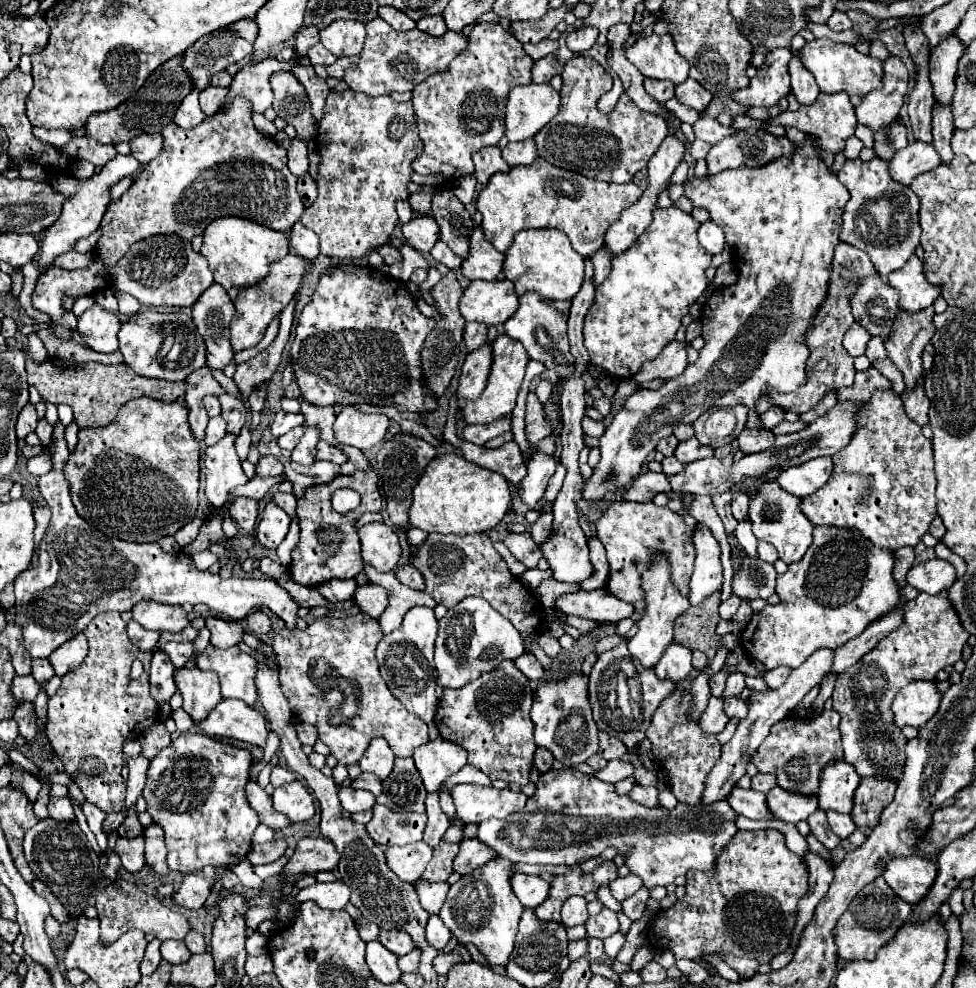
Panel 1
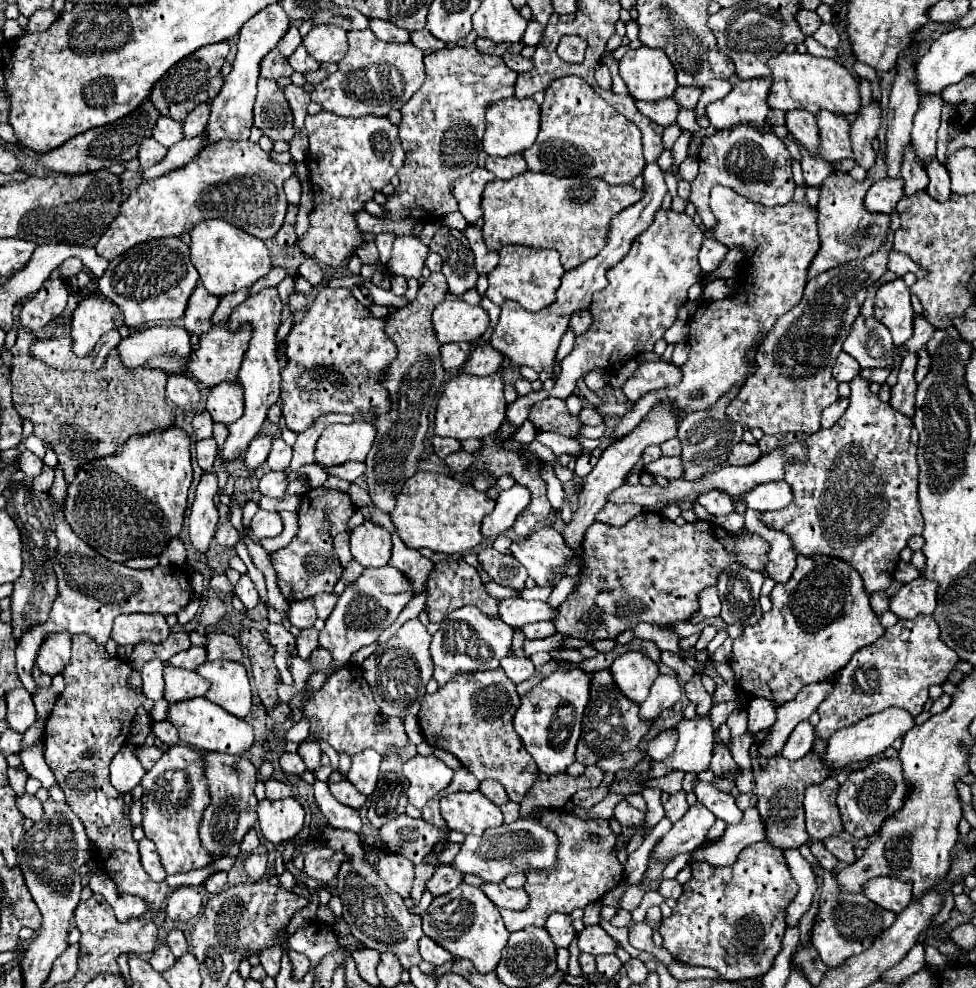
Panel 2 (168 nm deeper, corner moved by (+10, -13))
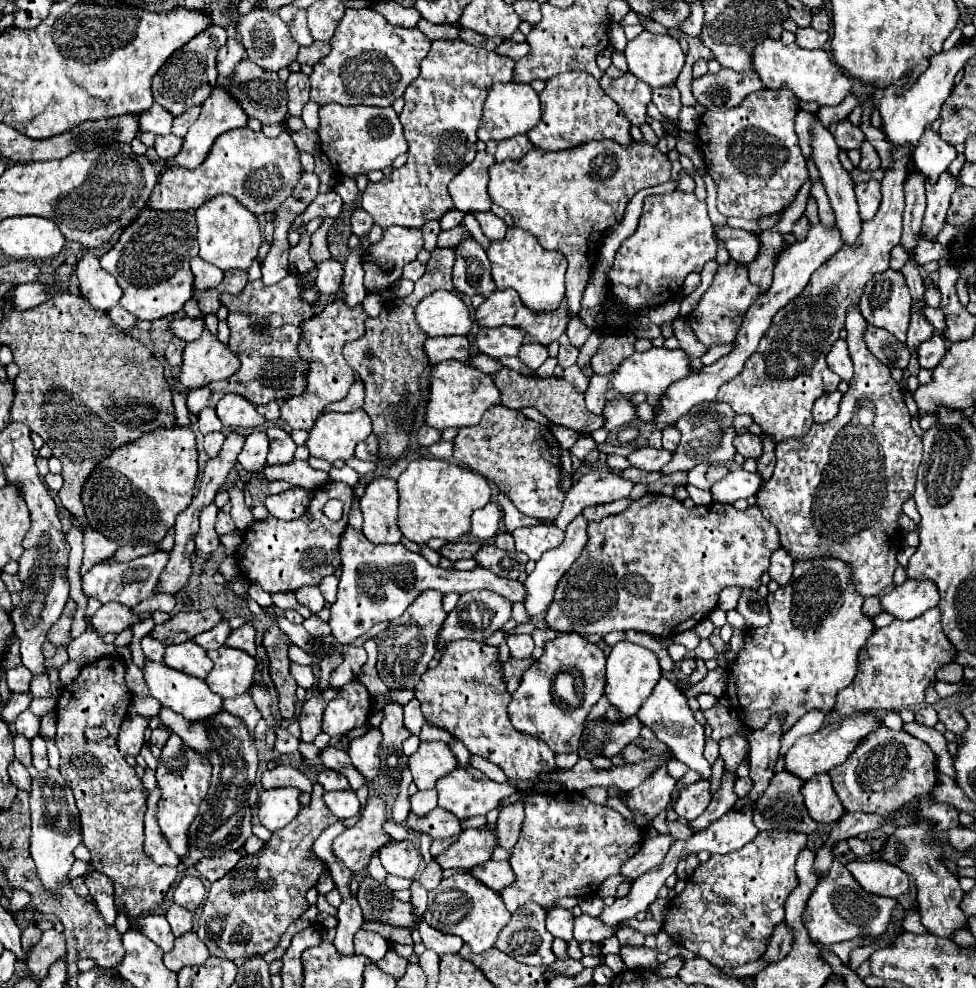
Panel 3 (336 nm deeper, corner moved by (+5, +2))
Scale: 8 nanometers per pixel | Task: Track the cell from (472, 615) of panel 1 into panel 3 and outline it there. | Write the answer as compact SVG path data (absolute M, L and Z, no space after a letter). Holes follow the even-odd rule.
M470 591L470 593L464 593L460 599L458 599L458 605L454 611L448 613L444 625L442 625L442 631L438 635L438 653L444 653L446 649L446 643L448 641L454 641L454 639L474 639L474 641L484 641L484 637L490 637L494 631L502 629L502 625L510 619L510 611L512 611L512 605L510 601L506 601L506 597L494 593L494 591Z

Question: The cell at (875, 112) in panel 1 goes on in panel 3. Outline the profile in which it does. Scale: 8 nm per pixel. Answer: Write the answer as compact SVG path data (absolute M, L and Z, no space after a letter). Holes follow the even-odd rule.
M868 141L862 143L860 153L862 153L862 159L860 159L860 165L858 165L860 171L876 171L876 169L880 169L880 157L878 157L876 149Z

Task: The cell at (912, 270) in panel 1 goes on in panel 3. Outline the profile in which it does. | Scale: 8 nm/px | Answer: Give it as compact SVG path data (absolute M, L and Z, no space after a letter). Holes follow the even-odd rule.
M894 269L874 275L860 297L860 311L864 319L874 327L886 329L902 343L906 341L910 305L912 297L906 289L904 275Z

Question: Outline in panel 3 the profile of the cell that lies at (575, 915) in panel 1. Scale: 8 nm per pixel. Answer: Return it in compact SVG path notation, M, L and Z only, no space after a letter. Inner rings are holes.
M550 909L546 919L546 929L554 935L564 939L566 943L572 941L572 913L568 909Z

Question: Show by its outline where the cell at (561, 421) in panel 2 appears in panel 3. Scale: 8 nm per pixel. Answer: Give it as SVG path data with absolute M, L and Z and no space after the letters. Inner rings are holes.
M502 367L498 373L492 373L490 377L494 379L496 387L500 389L500 401L502 401L504 407L510 407L510 409L522 409L522 407L528 407L528 405L536 407L542 415L546 415L546 419L550 423L574 429L582 435L590 435L604 425L604 417L594 415L586 409L584 393L576 391L576 387L562 377L546 377L544 379L544 377L534 375L534 377L528 379L528 375L520 375L512 369L506 369L506 367Z

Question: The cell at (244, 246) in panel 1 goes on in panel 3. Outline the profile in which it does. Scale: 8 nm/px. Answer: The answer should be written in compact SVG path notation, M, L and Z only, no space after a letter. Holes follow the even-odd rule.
M230 195L214 197L196 209L196 223L198 223L196 241L200 245L202 259L220 267L222 271L248 269L252 265L262 245L262 233L256 215L246 211L240 201L234 201L234 197Z

